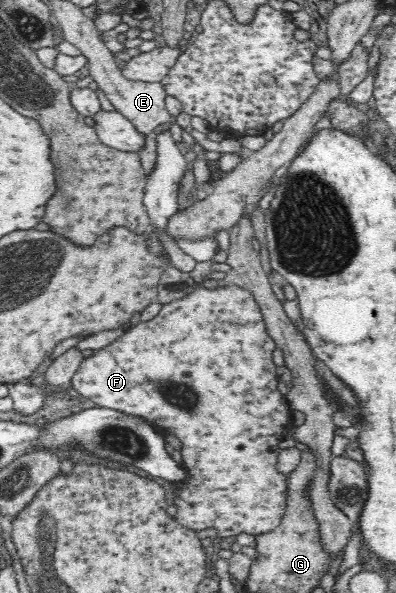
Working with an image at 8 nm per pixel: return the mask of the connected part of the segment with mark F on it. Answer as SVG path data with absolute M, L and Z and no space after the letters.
M235 284L213 289L198 286L193 292L186 294L179 300L172 300L162 305L157 316L154 316L151 320L126 328L121 336L107 344L107 346L92 350L91 355L84 357L79 368L73 373L70 384L72 390L76 390L77 394L89 398L91 402L99 407L110 408L133 417L140 417L160 430L169 432L179 438L182 444L183 462L181 464L185 471L189 473L189 476L185 480L174 484L177 487L178 494L180 494L180 497L177 500L175 499L175 505L178 508L175 518L181 525L185 525L185 527L194 531L213 526L218 530L216 537L230 540L239 532L256 535L277 528L286 505L287 475L279 472L275 468L275 463L279 451L281 451L279 442L293 428L293 425L291 408L285 397L277 389L279 378L275 373L277 365L273 363L273 351L275 349L275 339L269 335L263 313L249 290L241 288L241 286L235 286Z

